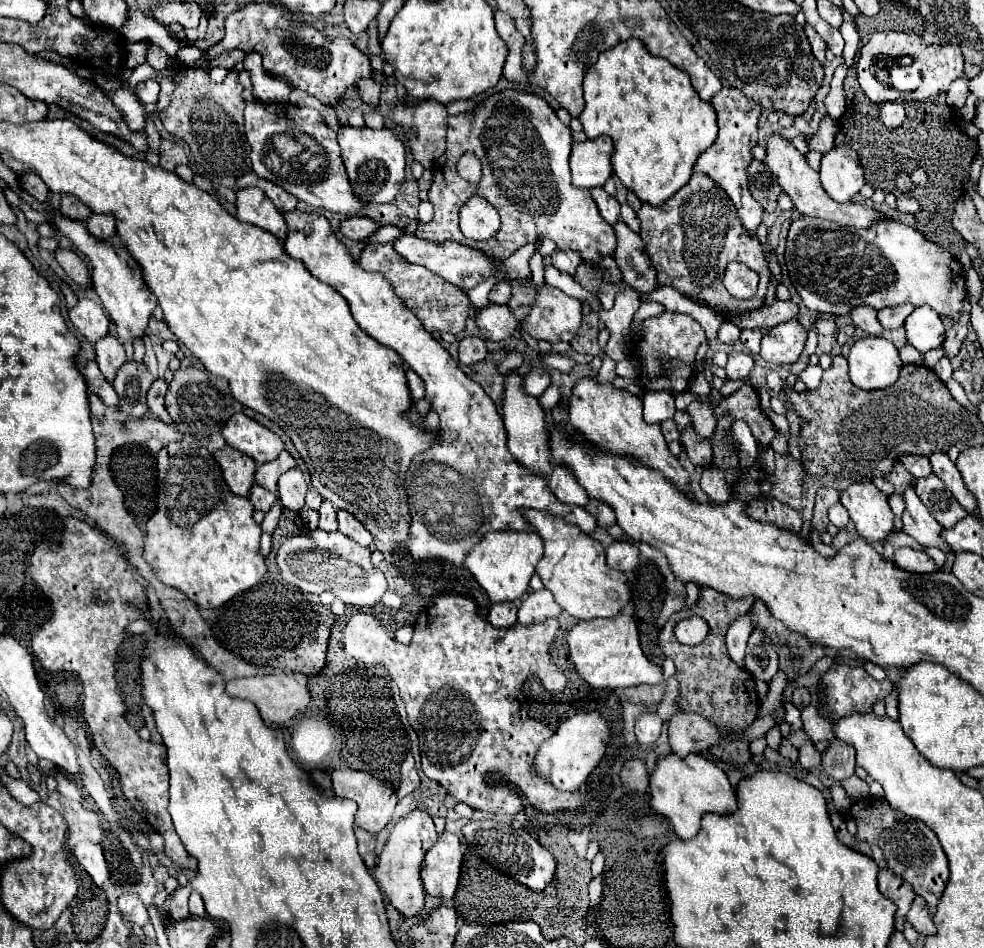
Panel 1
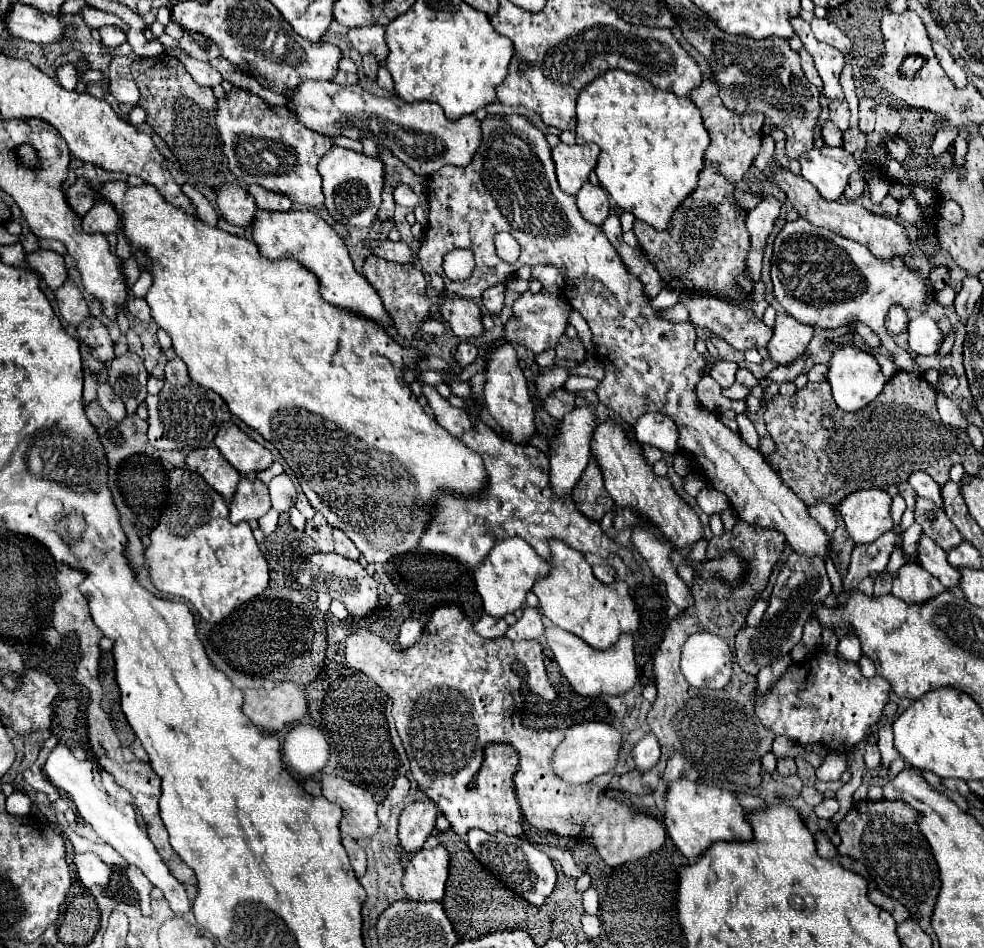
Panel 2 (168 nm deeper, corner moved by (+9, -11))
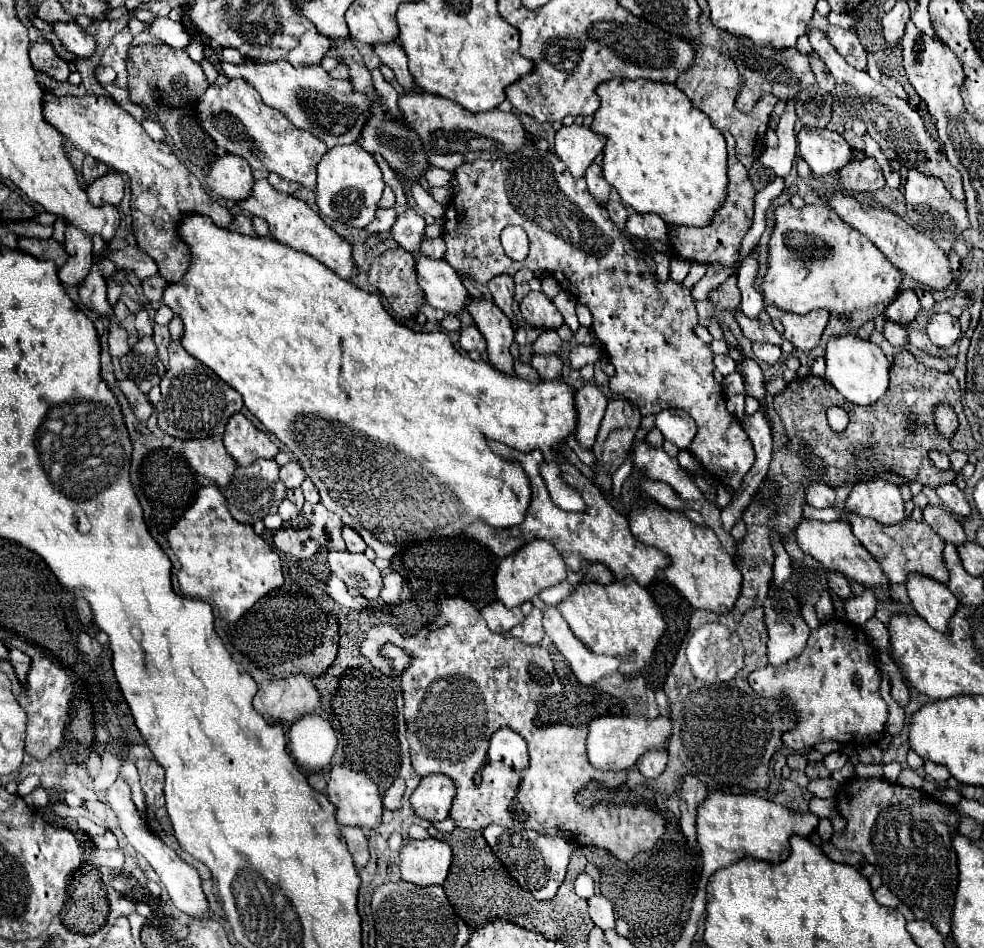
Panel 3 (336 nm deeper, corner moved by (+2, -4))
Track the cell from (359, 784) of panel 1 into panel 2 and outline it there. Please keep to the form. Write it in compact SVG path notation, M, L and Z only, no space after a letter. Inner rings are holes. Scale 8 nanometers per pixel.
M323 775L321 789L331 803L337 803L343 809L343 817L339 823L341 833L353 839L375 835L379 827L377 803L367 789L353 785L337 775Z

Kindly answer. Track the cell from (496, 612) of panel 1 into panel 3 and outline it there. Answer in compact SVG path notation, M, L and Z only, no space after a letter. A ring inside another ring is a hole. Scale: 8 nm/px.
M494 602L482 610L482 618L492 632L506 632L522 622L524 614L520 608L506 608L502 606L502 602Z

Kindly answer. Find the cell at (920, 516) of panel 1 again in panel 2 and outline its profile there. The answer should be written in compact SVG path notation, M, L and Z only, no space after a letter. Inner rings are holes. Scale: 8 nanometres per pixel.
M921 535L921 541L919 541L919 563L933 577L937 577L945 589L959 587L959 581L961 581L959 569L949 565L947 553L939 545L935 545L935 541L931 541L931 537Z

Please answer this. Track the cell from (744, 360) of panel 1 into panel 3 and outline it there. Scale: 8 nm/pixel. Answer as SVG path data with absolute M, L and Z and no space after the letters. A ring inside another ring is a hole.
M728 354L714 356L714 366L716 366L716 370L718 370L722 376L728 376L728 374L736 372L736 362L734 362Z

